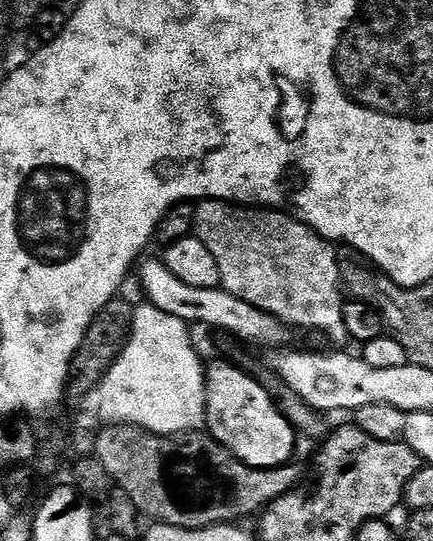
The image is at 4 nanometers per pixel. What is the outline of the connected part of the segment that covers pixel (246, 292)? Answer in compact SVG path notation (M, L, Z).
M202 200L195 209L194 235L204 243L206 250L210 250L210 254L214 254L214 262L218 262L219 287L234 298L240 298L242 302L278 318L289 329L305 328L308 332L321 332L336 346L349 339L346 322L343 321L346 300L341 292L337 249L333 241L324 239L284 210L229 204L227 200Z

